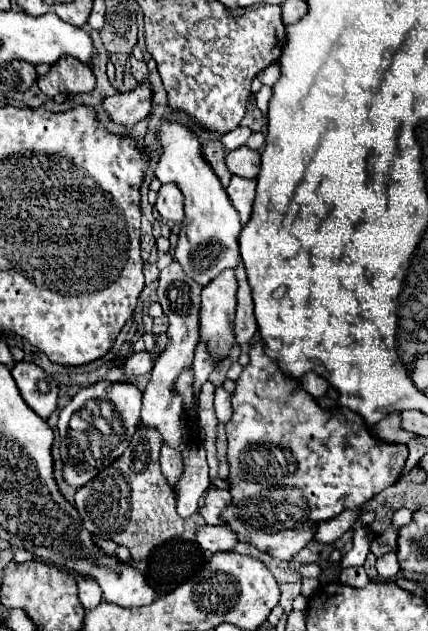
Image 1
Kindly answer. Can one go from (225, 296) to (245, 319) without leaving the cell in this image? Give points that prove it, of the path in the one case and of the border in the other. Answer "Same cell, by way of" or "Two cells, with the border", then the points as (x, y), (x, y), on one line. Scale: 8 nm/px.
Two cells, with the border (234, 268), (234, 272), (238, 281), (238, 291), (236, 294), (236, 317), (234, 322), (234, 332), (236, 335), (237, 345)

